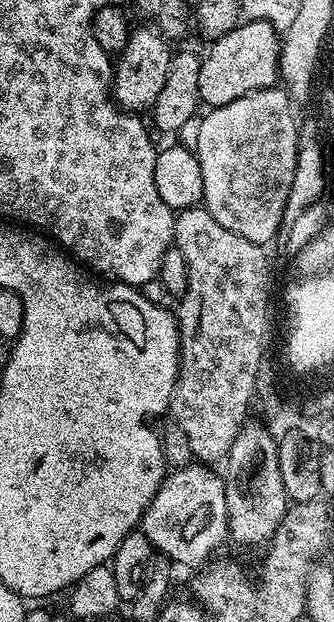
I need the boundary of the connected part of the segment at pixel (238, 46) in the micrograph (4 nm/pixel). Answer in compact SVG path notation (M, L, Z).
M253 20L243 21L226 35L211 41L208 48L210 51L201 55L199 64L199 99L207 107L232 104L232 100L240 100L240 96L251 94L257 90L268 90L279 85L278 57L282 55L282 43L279 31L275 30L272 24Z

